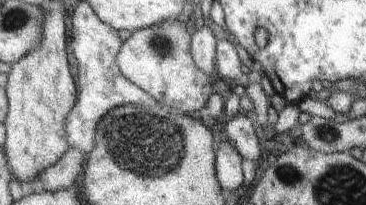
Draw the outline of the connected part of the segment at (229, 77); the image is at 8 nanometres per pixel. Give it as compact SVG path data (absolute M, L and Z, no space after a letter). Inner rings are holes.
M217 39L217 75L230 83L239 82L244 87L250 84L248 76L243 69L247 61L243 52L237 45L232 45L226 39Z

